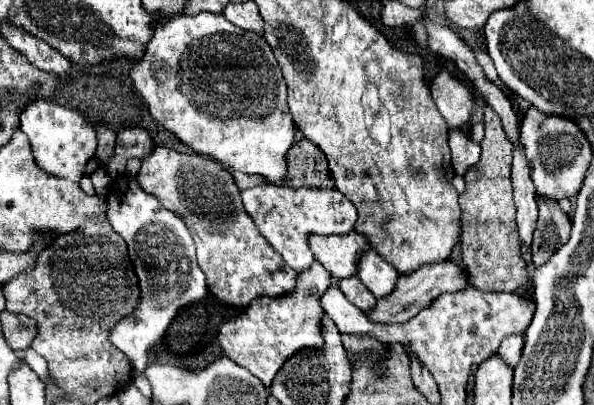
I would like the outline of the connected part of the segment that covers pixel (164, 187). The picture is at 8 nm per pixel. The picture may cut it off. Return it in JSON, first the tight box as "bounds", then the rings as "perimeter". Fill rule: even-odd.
{"bounds":[137,146,297,308],"perimeter":[[[155,146],[151,154],[141,160],[137,182],[145,192],[153,194],[167,210],[185,222],[197,246],[197,262],[207,276],[207,288],[221,304],[245,308],[259,296],[285,296],[287,292],[295,290],[297,272],[287,266],[287,262],[271,248],[271,244],[267,244],[267,240],[263,240],[263,236],[259,236],[255,222],[251,216],[247,216],[247,210],[239,200],[241,190],[237,188],[233,174],[225,170],[217,160],[201,154],[181,154],[165,146]]]}

